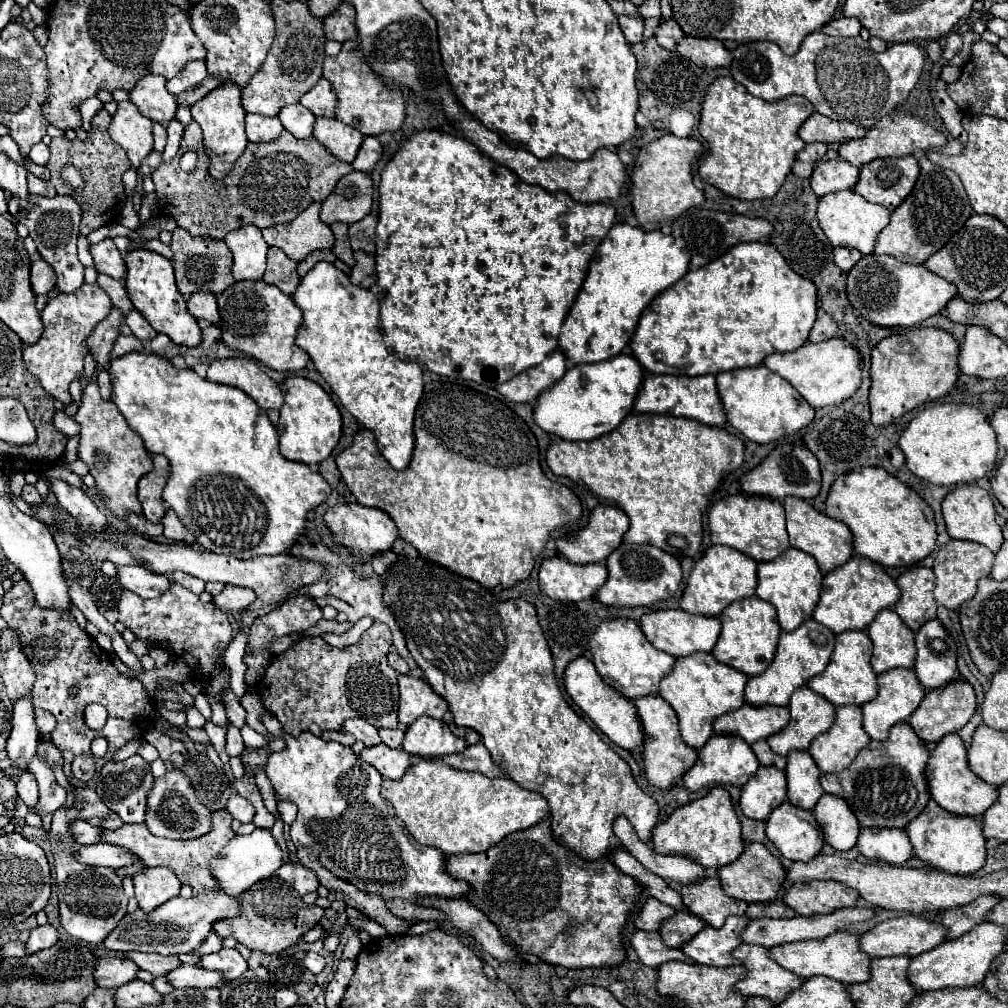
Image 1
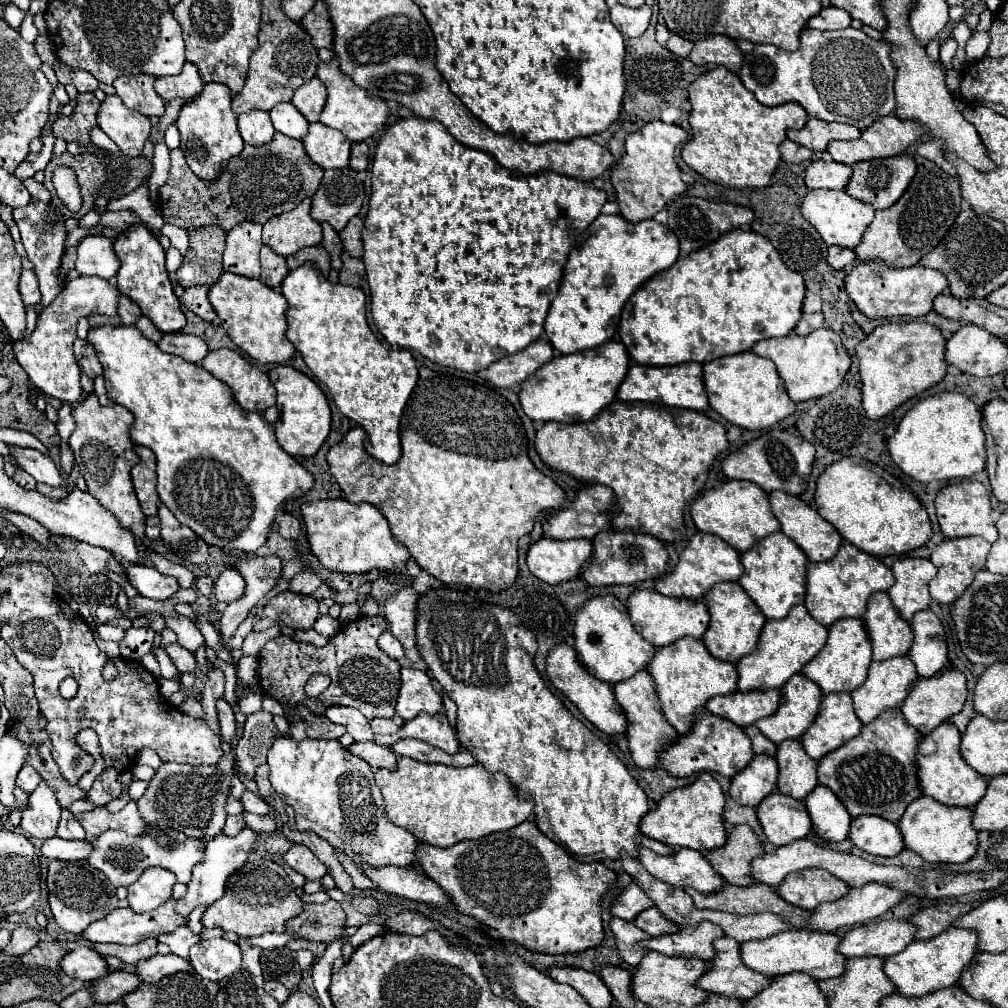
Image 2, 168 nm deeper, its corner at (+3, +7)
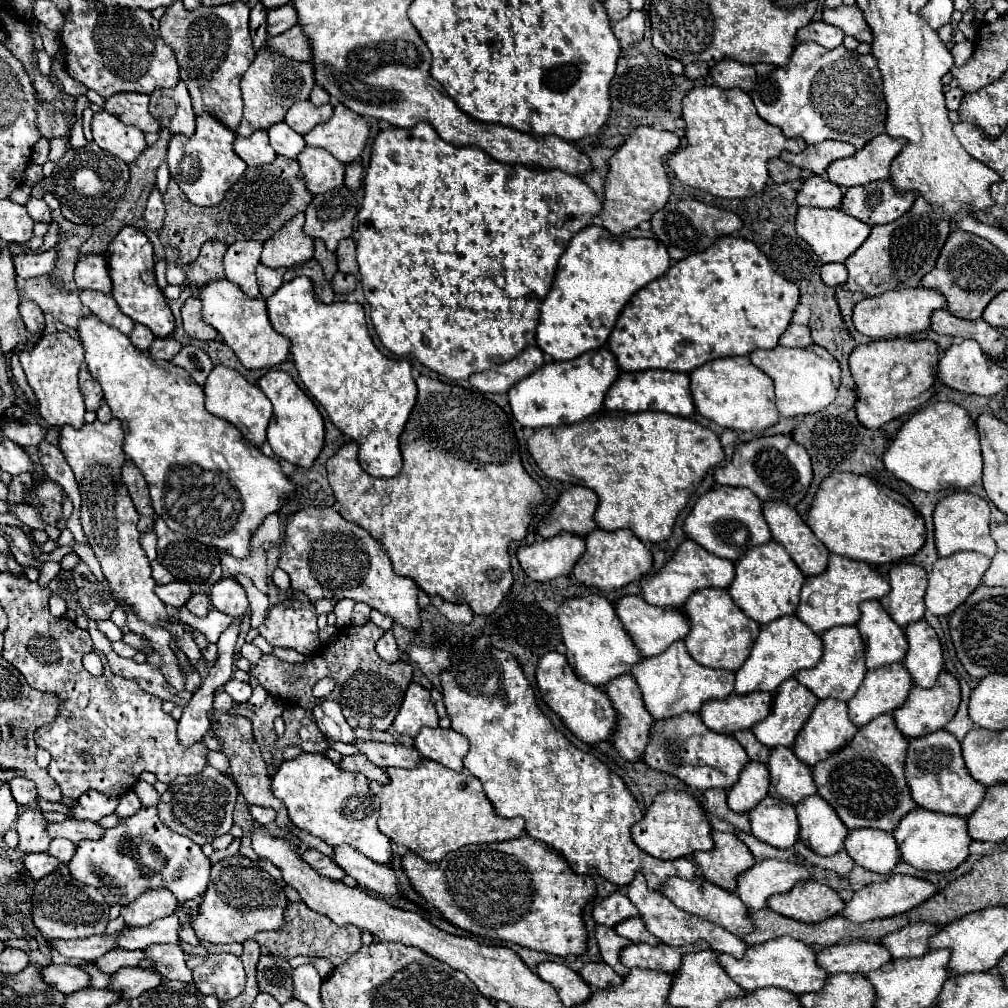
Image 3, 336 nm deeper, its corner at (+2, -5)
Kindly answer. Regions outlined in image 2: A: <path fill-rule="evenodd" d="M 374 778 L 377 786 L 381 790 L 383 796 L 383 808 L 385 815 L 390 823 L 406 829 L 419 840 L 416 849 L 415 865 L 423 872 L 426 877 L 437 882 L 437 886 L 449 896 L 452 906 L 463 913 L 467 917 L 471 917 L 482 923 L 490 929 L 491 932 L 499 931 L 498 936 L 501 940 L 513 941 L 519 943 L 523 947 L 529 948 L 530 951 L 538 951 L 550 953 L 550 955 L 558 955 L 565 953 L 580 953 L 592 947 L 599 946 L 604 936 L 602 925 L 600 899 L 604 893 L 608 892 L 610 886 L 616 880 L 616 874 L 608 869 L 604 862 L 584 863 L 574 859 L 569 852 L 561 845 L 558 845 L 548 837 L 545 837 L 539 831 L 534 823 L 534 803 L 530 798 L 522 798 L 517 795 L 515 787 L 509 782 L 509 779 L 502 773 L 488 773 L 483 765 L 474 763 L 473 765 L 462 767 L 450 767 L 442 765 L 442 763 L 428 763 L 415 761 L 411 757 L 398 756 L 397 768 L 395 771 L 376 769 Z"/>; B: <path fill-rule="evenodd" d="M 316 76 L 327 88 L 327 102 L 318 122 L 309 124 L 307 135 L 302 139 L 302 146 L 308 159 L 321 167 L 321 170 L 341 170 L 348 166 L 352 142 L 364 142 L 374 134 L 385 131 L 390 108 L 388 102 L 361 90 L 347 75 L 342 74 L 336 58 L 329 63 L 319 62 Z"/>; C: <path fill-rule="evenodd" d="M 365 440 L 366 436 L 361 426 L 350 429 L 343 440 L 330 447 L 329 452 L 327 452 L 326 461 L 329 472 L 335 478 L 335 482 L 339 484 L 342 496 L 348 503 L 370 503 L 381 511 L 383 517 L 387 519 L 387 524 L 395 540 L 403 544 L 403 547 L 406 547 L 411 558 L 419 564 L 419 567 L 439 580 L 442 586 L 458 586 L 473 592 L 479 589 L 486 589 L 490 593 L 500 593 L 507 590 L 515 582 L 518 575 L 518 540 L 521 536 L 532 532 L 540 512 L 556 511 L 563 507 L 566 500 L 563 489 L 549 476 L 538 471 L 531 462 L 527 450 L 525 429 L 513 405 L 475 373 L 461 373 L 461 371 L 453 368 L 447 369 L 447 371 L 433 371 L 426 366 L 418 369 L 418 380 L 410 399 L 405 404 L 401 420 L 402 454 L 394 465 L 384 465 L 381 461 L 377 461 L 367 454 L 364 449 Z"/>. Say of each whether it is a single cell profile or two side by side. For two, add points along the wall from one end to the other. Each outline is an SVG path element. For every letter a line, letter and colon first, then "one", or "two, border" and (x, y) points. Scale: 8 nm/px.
A: two, border (533, 820), (474, 839), (459, 840), (445, 847), (419, 842)
B: two, border (317, 122), (338, 130), (351, 142)
C: one

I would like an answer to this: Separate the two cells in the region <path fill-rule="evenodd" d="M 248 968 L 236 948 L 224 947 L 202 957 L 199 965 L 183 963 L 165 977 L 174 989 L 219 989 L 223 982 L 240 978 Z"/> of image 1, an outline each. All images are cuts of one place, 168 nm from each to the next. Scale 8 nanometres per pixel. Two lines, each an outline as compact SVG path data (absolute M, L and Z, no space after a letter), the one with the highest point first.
M222 948L202 957L199 965L208 971L220 971L225 981L236 980L248 970L247 961L236 948Z
M183 963L165 976L174 989L219 989L225 982L220 971L208 971L200 965Z

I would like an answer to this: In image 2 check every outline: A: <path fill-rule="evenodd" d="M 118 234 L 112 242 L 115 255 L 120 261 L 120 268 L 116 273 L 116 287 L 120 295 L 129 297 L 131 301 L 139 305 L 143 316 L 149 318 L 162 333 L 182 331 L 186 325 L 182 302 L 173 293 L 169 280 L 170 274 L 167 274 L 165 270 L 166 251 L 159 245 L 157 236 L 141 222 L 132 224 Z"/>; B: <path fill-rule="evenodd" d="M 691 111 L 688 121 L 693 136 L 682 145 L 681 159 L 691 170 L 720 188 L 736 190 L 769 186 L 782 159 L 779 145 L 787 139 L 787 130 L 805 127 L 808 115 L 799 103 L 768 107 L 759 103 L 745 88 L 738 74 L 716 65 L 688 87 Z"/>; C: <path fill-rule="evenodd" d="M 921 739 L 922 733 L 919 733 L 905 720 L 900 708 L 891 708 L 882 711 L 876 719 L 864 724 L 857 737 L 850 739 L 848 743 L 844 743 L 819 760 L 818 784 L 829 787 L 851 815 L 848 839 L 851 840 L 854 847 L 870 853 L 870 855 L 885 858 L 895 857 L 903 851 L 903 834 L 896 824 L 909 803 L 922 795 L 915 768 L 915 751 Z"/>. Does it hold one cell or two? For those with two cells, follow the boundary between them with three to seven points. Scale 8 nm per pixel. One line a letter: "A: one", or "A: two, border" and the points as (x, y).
A: one
B: one
C: two, border (852, 818), (861, 814), (877, 814), (896, 823)

